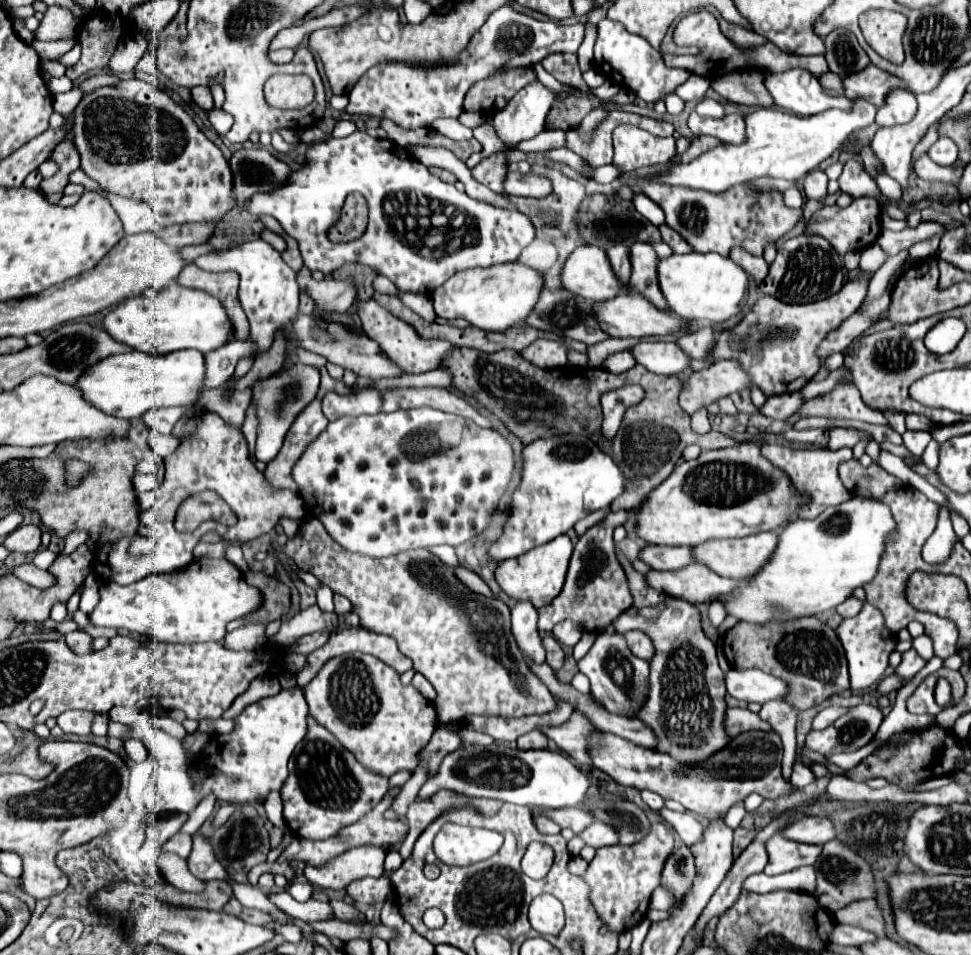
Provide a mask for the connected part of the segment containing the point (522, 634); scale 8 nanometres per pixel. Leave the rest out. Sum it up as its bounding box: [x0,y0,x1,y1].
[511,601,545,663]

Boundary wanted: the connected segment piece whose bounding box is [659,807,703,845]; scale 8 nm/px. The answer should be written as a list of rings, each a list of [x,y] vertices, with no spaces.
[[[665,807],[659,813],[663,815],[663,819],[667,823],[671,823],[671,827],[677,831],[677,835],[681,837],[681,841],[685,845],[695,845],[695,843],[699,843],[699,839],[703,839],[703,823],[695,815],[675,813]]]

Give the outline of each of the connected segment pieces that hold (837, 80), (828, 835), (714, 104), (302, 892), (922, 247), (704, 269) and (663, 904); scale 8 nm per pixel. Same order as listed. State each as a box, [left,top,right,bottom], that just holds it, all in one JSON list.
[[821,73,843,95],[781,817,835,845],[695,97,725,117],[285,881,315,901],[909,237,939,261],[657,251,749,323],[651,887,671,909]]

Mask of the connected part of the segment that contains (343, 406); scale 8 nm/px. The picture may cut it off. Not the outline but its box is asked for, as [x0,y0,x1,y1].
[323,389,383,421]

